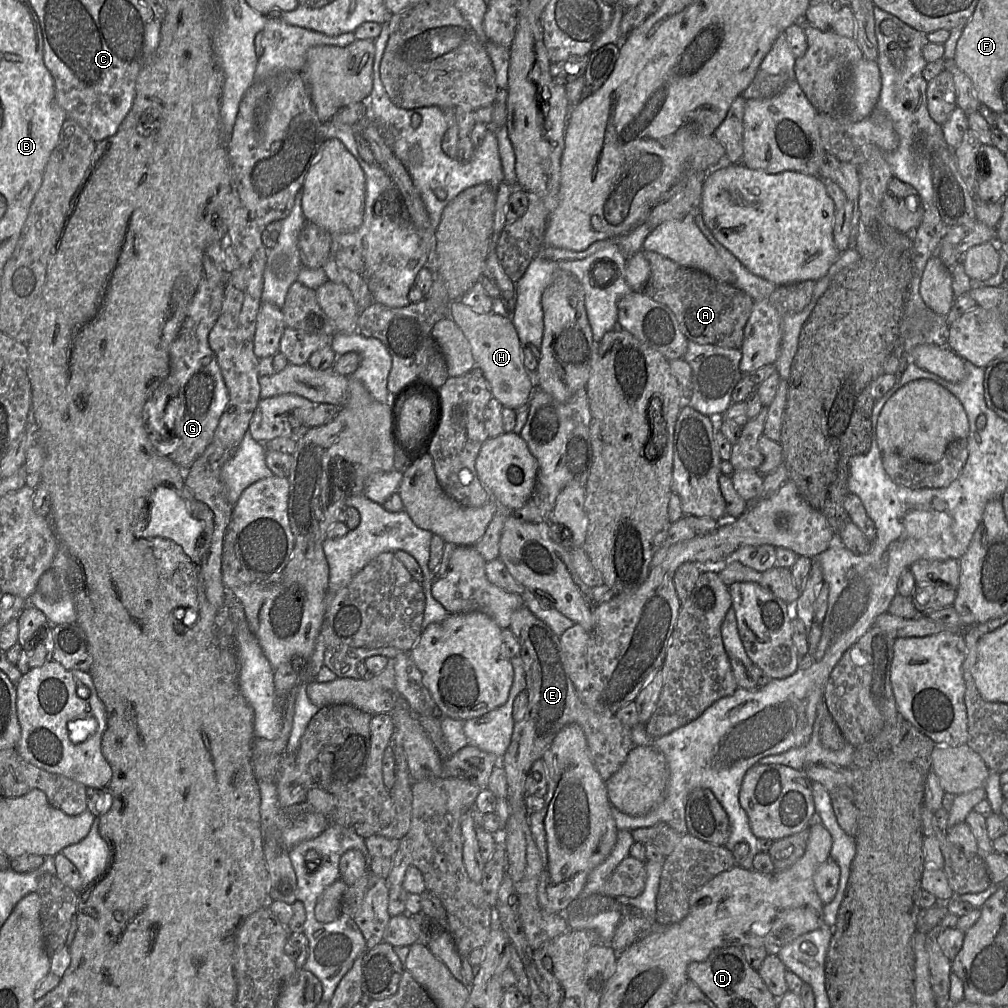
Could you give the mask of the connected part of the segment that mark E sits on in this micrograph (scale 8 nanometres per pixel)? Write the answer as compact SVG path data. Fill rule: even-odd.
M525 606L511 616L508 628L517 639L525 672L528 702L524 717L516 722L511 741L499 764L507 778L507 801L525 798L525 779L532 764L542 759L556 735L567 725L577 724L583 731L591 759L601 778L608 781L625 763L634 747L631 729L616 716L606 717L585 706L577 696L575 687L563 664L559 637Z

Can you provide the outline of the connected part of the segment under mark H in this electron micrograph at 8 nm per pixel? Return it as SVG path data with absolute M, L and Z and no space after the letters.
M460 300L451 302L448 316L463 331L471 345L475 366L480 368L488 381L492 396L500 403L513 410L529 403L536 388L534 377L524 367L522 344L517 335L511 316L495 313L477 313Z

